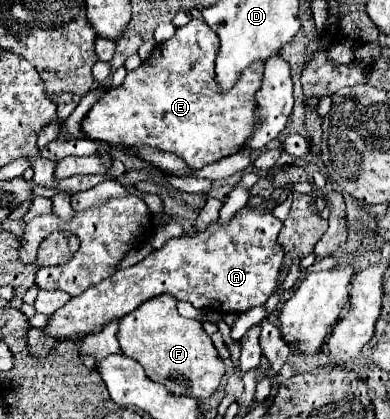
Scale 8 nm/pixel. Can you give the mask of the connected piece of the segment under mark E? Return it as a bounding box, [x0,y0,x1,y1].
[82,18,264,168]

